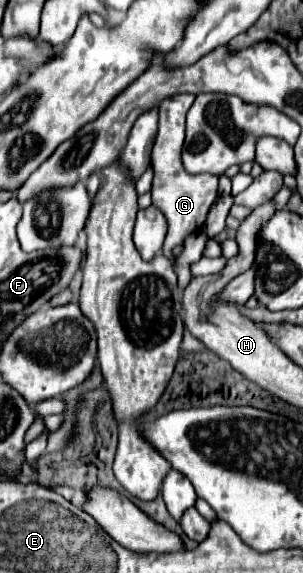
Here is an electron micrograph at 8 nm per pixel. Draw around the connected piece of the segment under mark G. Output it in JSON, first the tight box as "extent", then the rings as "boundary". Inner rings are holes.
{"extent":[152,94,218,264],"boundary":[[[178,94],[172,98],[162,100],[160,104],[160,120],[158,120],[158,136],[154,140],[152,148],[152,170],[154,170],[154,180],[152,180],[152,204],[162,210],[166,222],[168,222],[168,234],[164,240],[164,254],[170,262],[176,264],[176,256],[172,254],[172,248],[184,242],[190,232],[200,230],[210,206],[216,202],[218,194],[218,176],[212,174],[188,174],[182,168],[182,144],[184,144],[184,118],[188,108],[192,106],[194,96],[192,94]]]}

